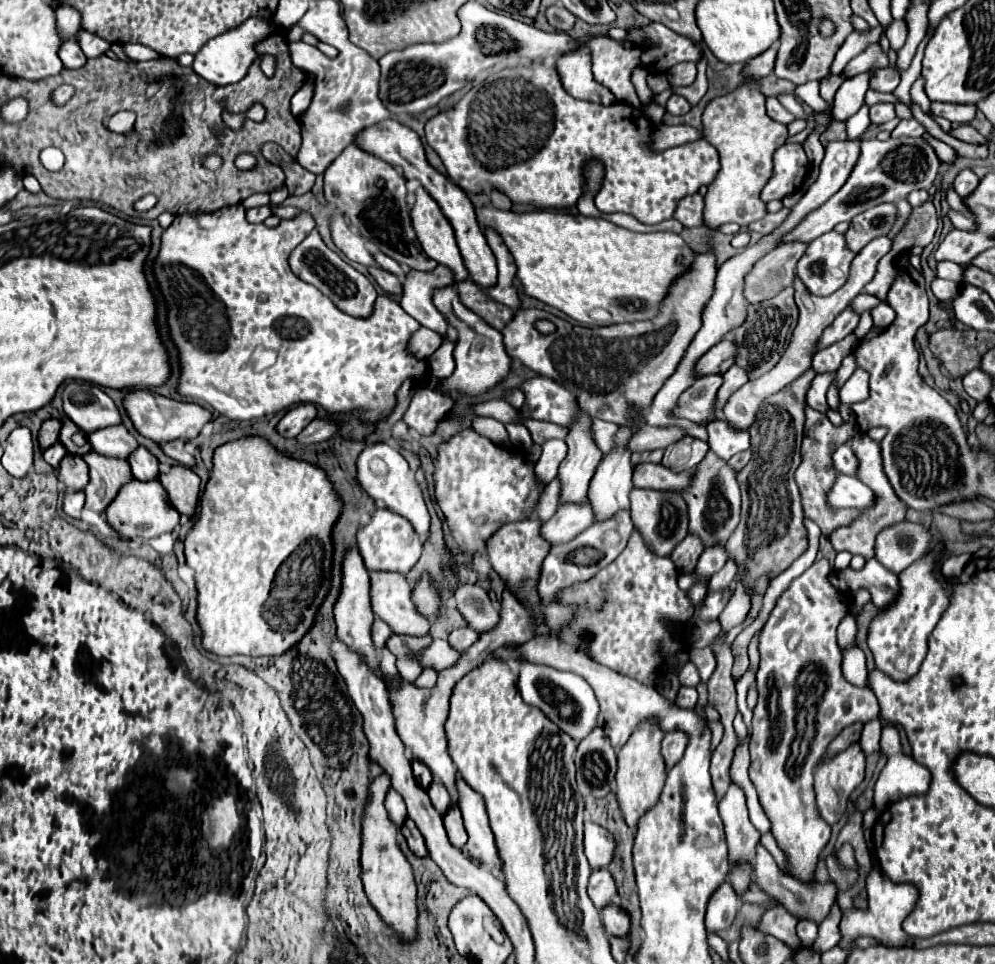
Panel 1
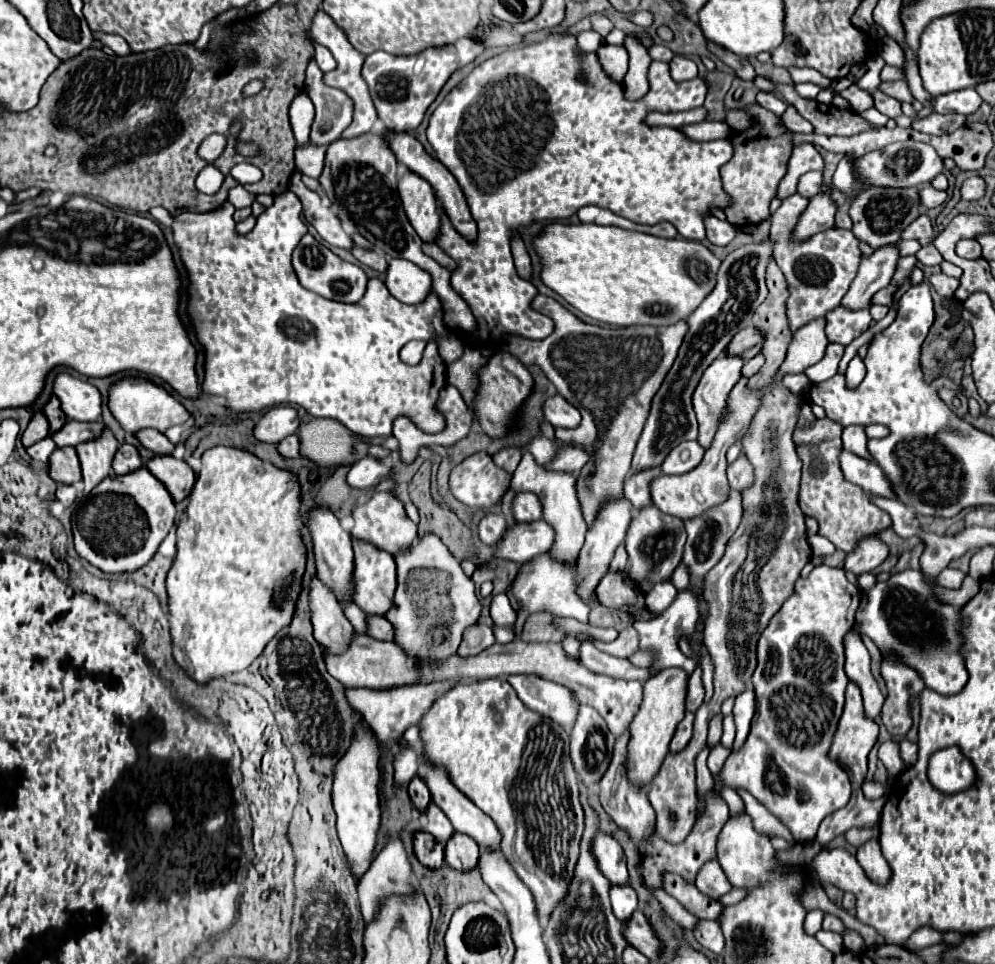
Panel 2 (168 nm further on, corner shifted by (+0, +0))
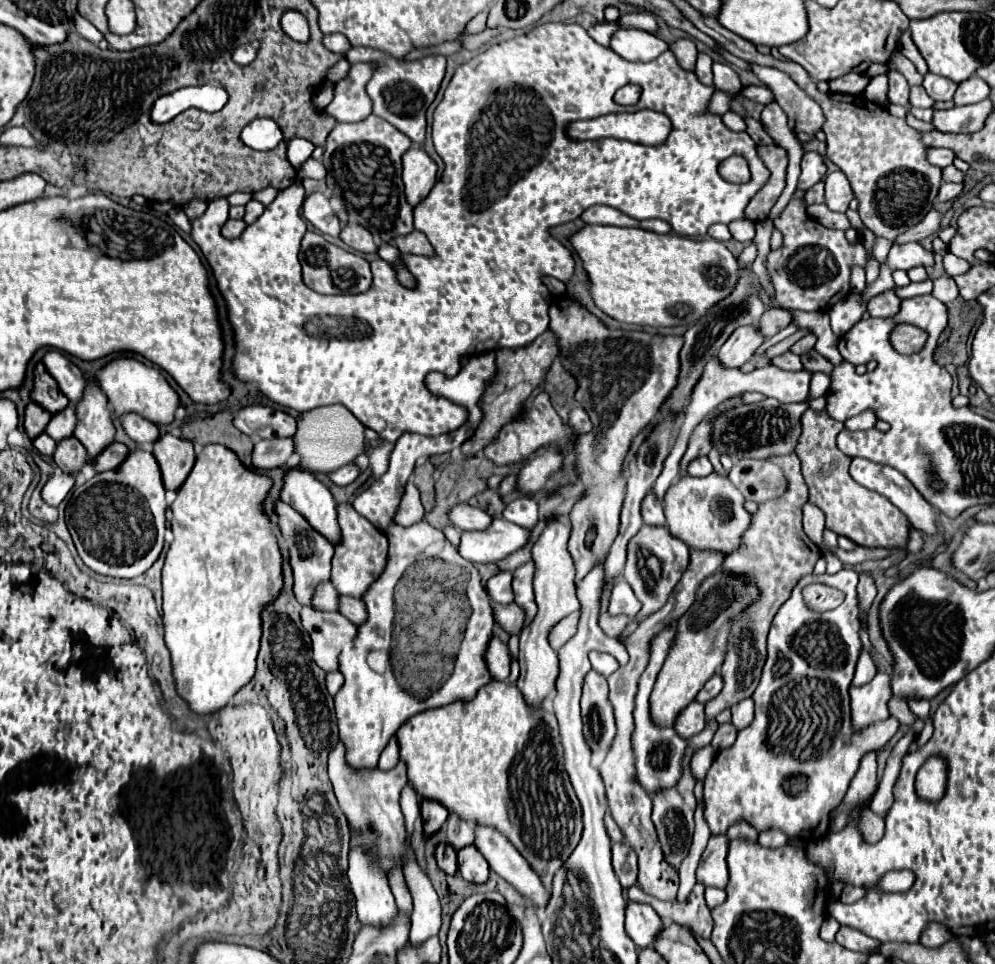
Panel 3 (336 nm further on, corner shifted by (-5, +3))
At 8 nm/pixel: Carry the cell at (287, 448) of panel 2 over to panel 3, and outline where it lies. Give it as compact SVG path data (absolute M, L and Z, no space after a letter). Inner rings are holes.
M271 438L271 440L259 440L251 454L253 468L277 468L285 464L293 456L293 444L291 438Z

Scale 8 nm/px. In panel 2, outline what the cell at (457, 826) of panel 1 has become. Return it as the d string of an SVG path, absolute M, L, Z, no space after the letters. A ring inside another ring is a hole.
M454 833L450 837L450 843L446 843L444 853L450 867L458 871L468 871L476 865L480 849L478 849L478 843L474 843L474 839L470 839L468 835Z

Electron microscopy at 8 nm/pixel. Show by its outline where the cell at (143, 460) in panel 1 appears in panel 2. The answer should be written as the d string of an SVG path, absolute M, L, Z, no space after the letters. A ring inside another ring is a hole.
M120 445L116 457L114 457L114 473L116 475L126 475L134 469L142 467L142 457L134 445Z

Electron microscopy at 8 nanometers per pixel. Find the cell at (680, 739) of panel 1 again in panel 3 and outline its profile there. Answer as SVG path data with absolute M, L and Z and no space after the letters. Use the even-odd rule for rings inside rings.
M693 700L685 710L675 718L675 730L681 738L689 740L691 736L699 734L705 728L705 714L703 714L703 704Z

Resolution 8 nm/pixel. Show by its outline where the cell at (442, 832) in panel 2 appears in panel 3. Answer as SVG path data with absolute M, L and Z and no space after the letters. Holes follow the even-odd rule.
M449 814L449 818L447 818L447 842L455 850L461 850L461 848L471 846L475 842L475 832L465 820L459 820L459 816Z

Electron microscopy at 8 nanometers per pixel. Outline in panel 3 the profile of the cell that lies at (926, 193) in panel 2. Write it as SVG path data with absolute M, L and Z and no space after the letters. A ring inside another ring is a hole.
M941 184L941 190L939 190L939 200L941 202L947 202L947 200L955 200L961 196L963 192L963 184Z

